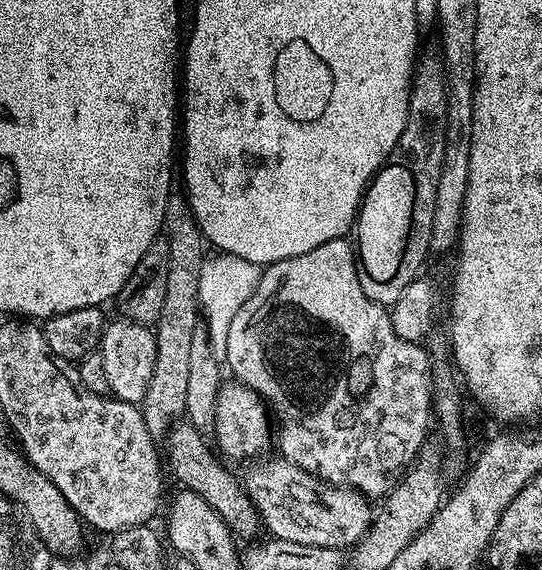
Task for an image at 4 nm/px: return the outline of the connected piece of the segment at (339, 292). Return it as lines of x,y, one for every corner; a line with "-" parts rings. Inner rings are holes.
345,238
327,240
327,244
311,248
311,252
303,252
303,256
291,256
264,267
251,300
247,300
247,304
243,304
239,312
235,312
235,320
231,320
223,362
226,362
224,365
227,370
229,365
230,372
237,377
234,379
240,385
249,386
265,399
268,409
275,415
275,446
281,449
280,457
284,461
303,468
323,482
329,482
333,486
348,486
350,490
358,490
369,500
381,500
401,481
406,469
413,465
426,445
425,433
429,430
429,422
431,426
433,414
433,361
424,345
403,340
403,336
395,336
389,310
378,302
371,301
367,292
363,292
363,284
359,284
359,259
354,247
347,243

